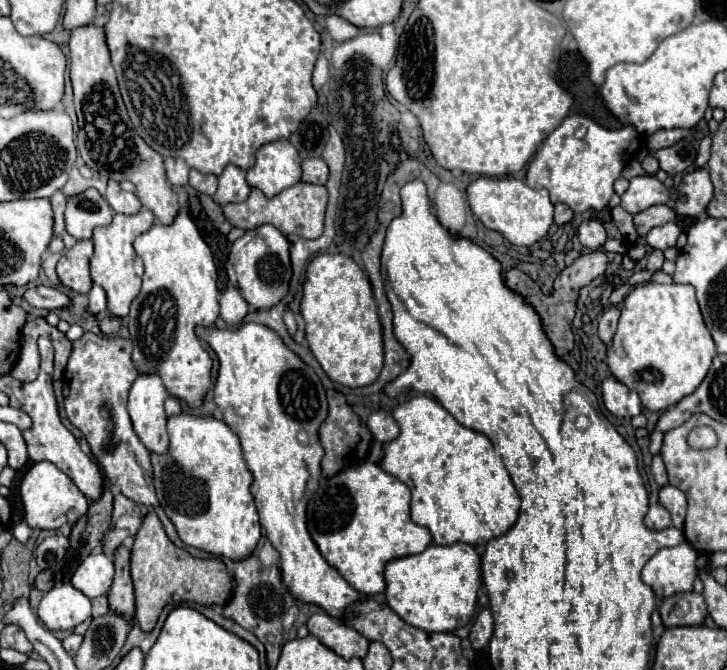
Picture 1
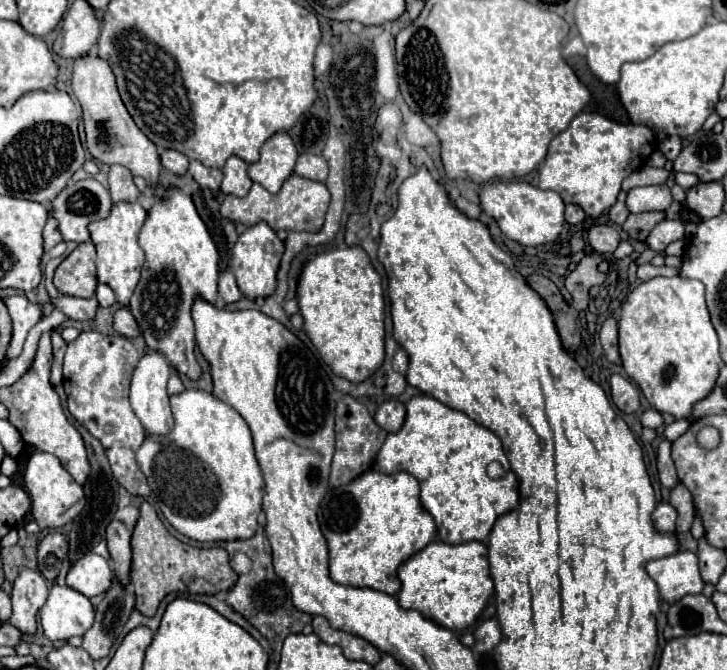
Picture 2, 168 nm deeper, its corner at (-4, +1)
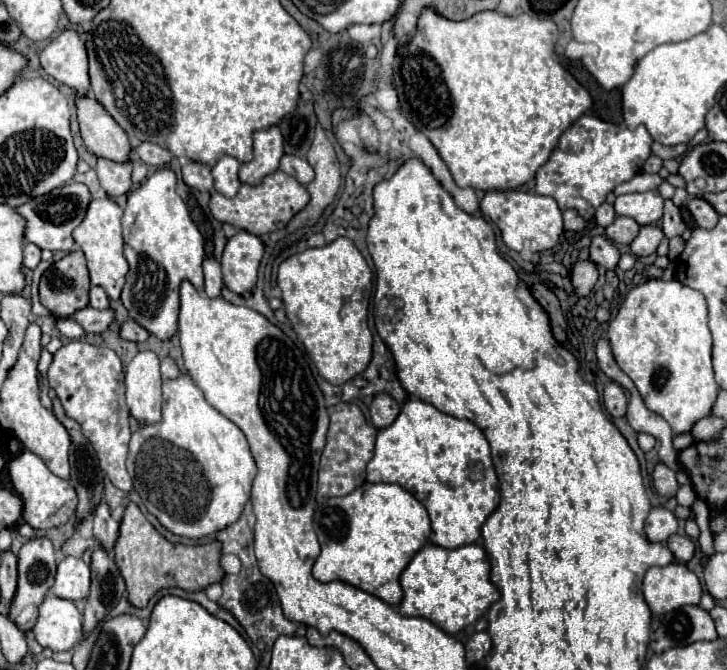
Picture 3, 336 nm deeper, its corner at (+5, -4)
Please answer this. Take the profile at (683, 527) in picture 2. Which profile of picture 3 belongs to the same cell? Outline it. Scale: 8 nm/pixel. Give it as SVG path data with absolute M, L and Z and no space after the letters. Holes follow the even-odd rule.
M672 535L666 543L668 543L668 549L674 553L674 557L676 557L680 563L688 563L688 561L694 557L696 545L694 545L692 539L682 537L682 535Z

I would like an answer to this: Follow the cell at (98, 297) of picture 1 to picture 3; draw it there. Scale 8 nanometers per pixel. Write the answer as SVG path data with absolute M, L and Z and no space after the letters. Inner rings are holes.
M92 287L90 289L90 307L94 309L106 309L110 305L110 299L102 287Z

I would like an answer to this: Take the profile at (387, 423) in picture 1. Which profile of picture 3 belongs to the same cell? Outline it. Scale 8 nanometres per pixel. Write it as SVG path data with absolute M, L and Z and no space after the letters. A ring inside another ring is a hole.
M378 393L370 405L370 417L376 429L388 427L398 417L398 413L400 413L400 405L388 393Z

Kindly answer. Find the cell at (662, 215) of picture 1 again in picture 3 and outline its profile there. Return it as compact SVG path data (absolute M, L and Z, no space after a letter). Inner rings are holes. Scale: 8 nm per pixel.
M616 217L612 225L606 227L606 237L614 243L632 243L632 239L638 235L640 225L630 217Z

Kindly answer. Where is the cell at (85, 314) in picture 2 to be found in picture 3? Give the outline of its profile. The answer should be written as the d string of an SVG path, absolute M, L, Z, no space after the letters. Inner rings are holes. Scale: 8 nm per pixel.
M84 307L74 313L74 321L78 321L86 333L104 333L108 331L110 323L116 319L114 309L94 309L94 307Z

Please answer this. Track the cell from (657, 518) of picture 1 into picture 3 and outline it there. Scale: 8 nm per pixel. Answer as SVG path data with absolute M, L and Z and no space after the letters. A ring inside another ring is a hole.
M654 507L646 519L646 525L644 525L646 537L656 543L666 541L670 535L676 533L676 529L678 529L678 523L676 523L674 513L670 513L664 507Z

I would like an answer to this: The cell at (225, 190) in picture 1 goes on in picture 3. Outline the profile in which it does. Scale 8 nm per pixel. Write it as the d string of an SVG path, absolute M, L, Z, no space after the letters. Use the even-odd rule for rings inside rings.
M222 157L214 167L212 167L212 175L214 175L214 189L218 193L222 193L224 197L234 197L240 189L240 179L238 179L238 169L240 169L240 161L234 157Z

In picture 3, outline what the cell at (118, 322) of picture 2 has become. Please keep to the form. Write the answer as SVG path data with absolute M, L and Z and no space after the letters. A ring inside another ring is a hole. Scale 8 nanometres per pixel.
M128 321L128 323L122 325L120 335L122 335L122 339L128 339L128 341L136 341L138 343L138 341L146 341L150 333L144 327L140 327L136 321Z

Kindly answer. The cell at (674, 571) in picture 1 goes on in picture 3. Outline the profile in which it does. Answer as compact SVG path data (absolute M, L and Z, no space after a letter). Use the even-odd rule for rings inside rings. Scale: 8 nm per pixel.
M670 563L646 571L644 601L654 615L664 615L684 605L698 605L700 597L700 579L682 563Z

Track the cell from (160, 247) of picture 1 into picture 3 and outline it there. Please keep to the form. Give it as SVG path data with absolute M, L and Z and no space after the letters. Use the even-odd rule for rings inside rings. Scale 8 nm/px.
M170 167L156 169L146 181L128 193L122 217L124 257L130 265L122 289L122 303L148 333L170 339L178 331L178 289L188 279L198 291L204 289L204 239L190 219L184 201L176 193L176 173Z

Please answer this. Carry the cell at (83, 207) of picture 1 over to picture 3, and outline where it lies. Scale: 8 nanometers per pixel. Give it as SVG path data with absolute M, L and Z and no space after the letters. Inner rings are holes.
M68 183L64 187L58 187L56 191L50 191L48 195L30 199L28 203L20 205L16 211L26 219L26 231L24 239L28 243L34 243L40 249L50 249L52 253L56 251L72 251L74 239L72 231L80 225L80 221L86 215L86 207L90 203L90 191L82 183Z

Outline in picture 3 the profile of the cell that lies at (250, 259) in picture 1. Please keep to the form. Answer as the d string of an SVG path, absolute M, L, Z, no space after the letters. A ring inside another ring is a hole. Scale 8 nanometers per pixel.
M238 231L234 237L230 237L222 255L224 285L238 295L252 291L258 279L258 265L262 255L264 245L256 235Z

